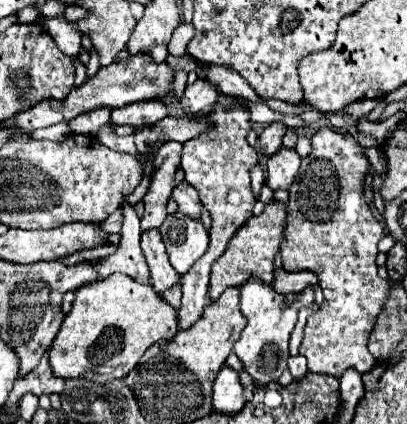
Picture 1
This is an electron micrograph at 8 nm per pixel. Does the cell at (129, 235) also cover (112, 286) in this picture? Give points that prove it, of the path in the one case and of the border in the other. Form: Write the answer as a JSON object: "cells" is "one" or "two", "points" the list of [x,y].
{"cells":"two","points":[[97,281],[105,280],[108,276],[115,273],[122,273],[123,275],[130,276],[136,282],[151,285]]}

